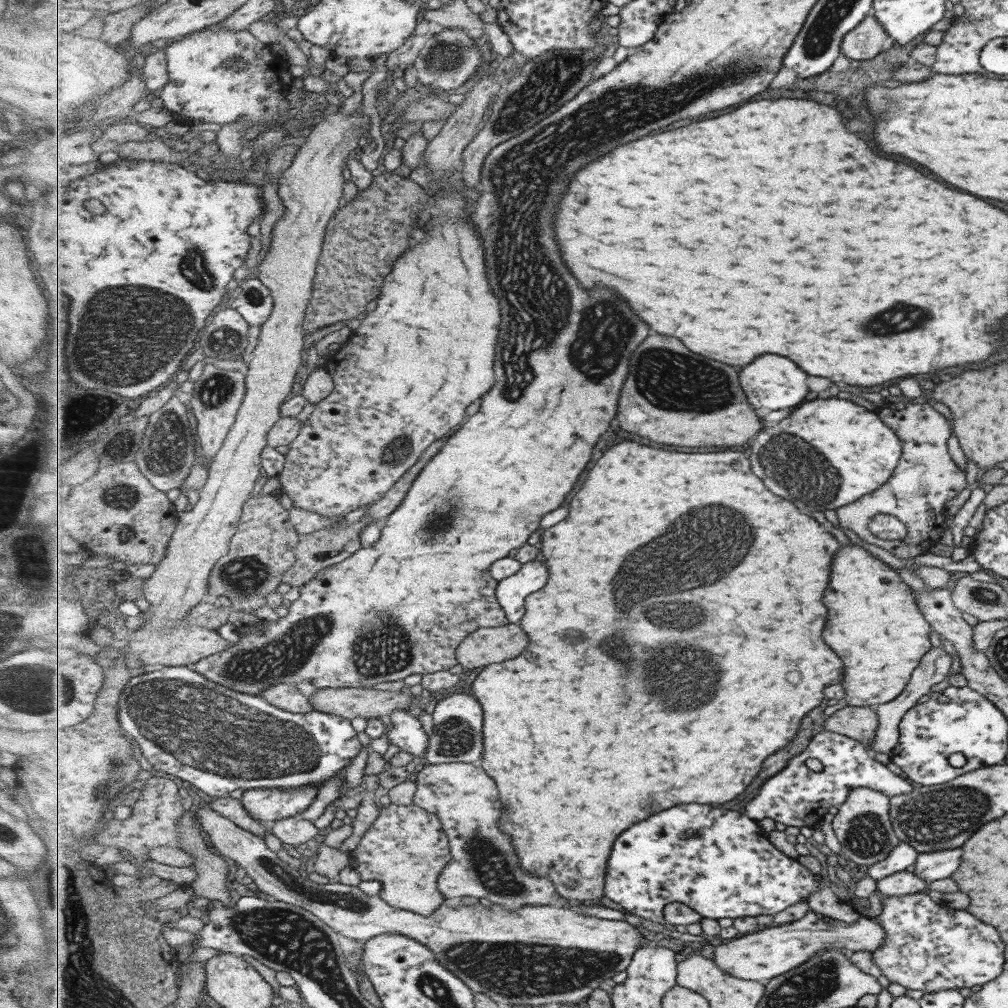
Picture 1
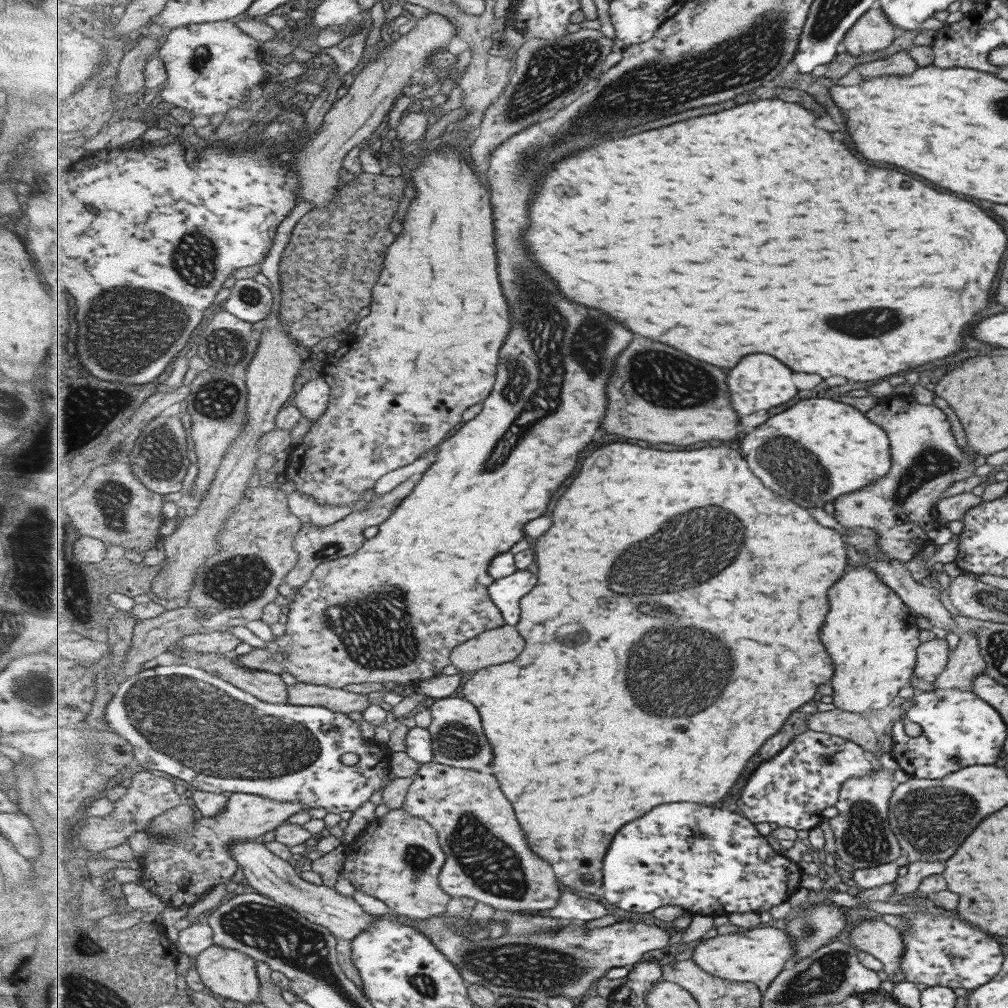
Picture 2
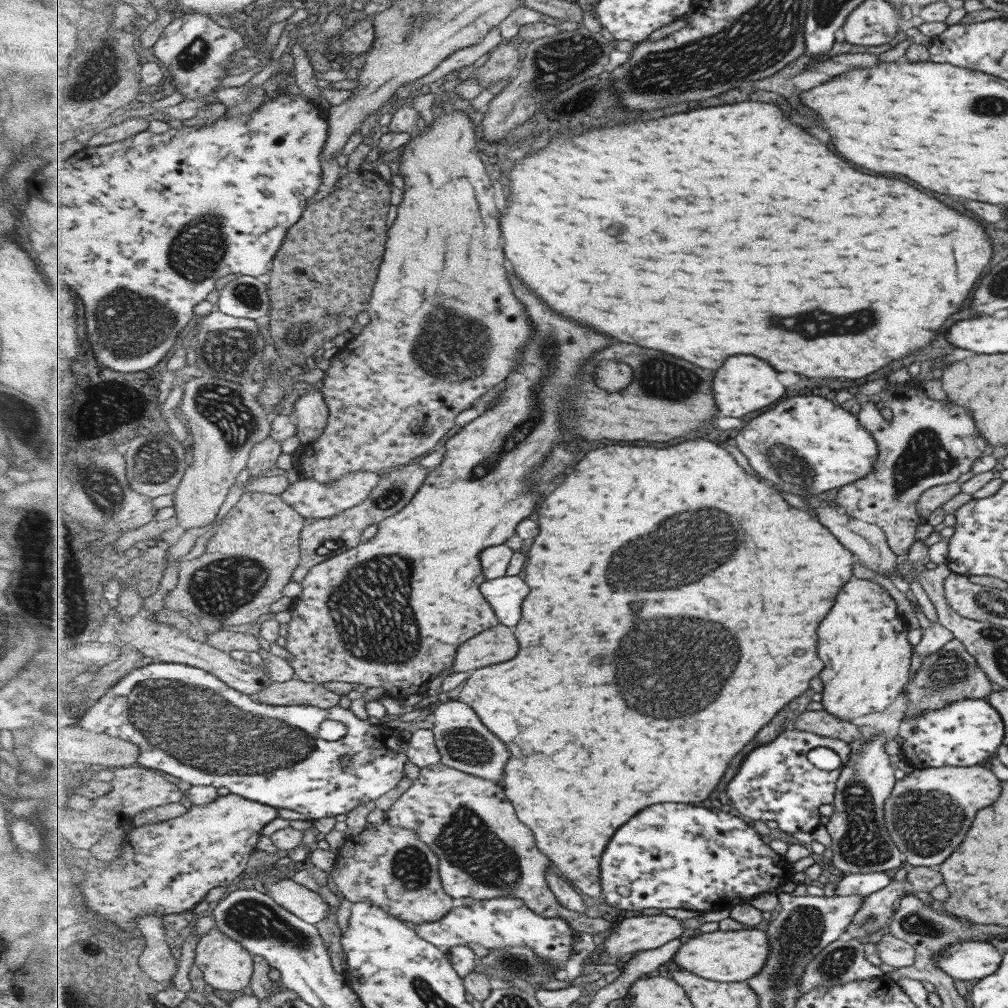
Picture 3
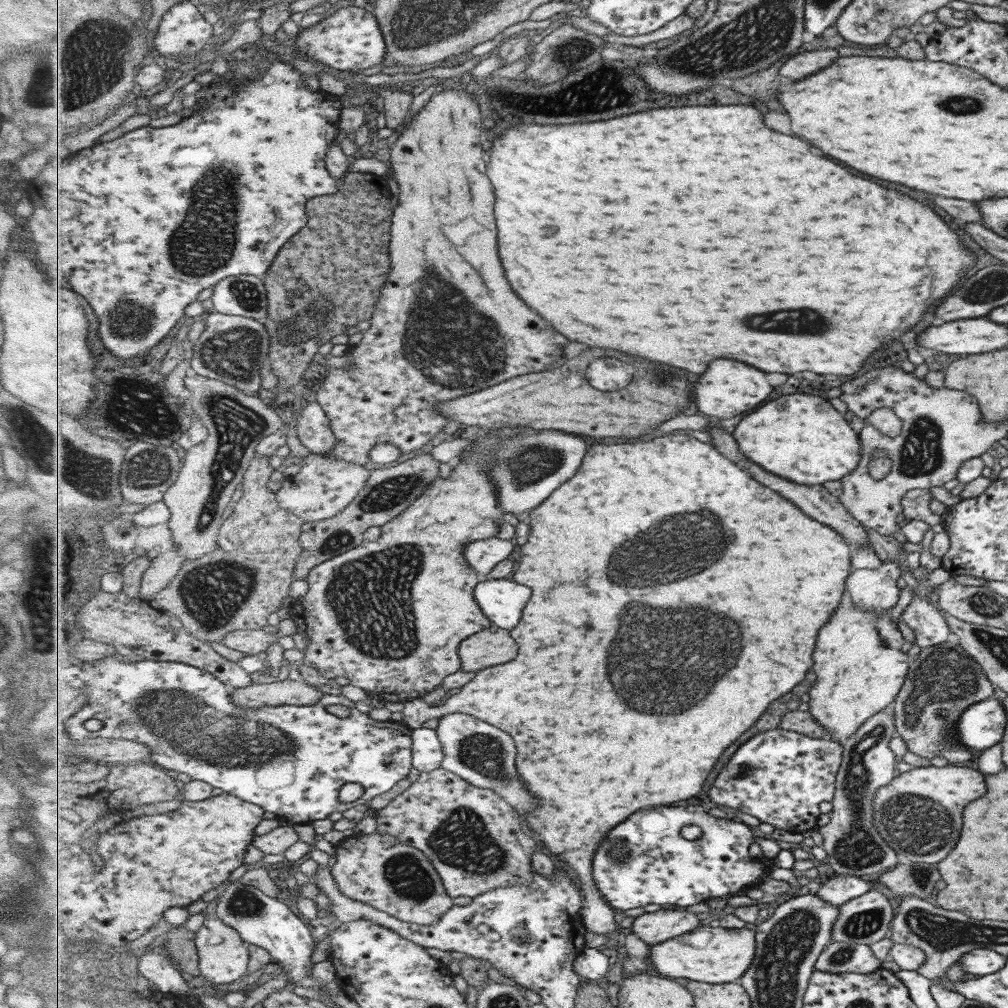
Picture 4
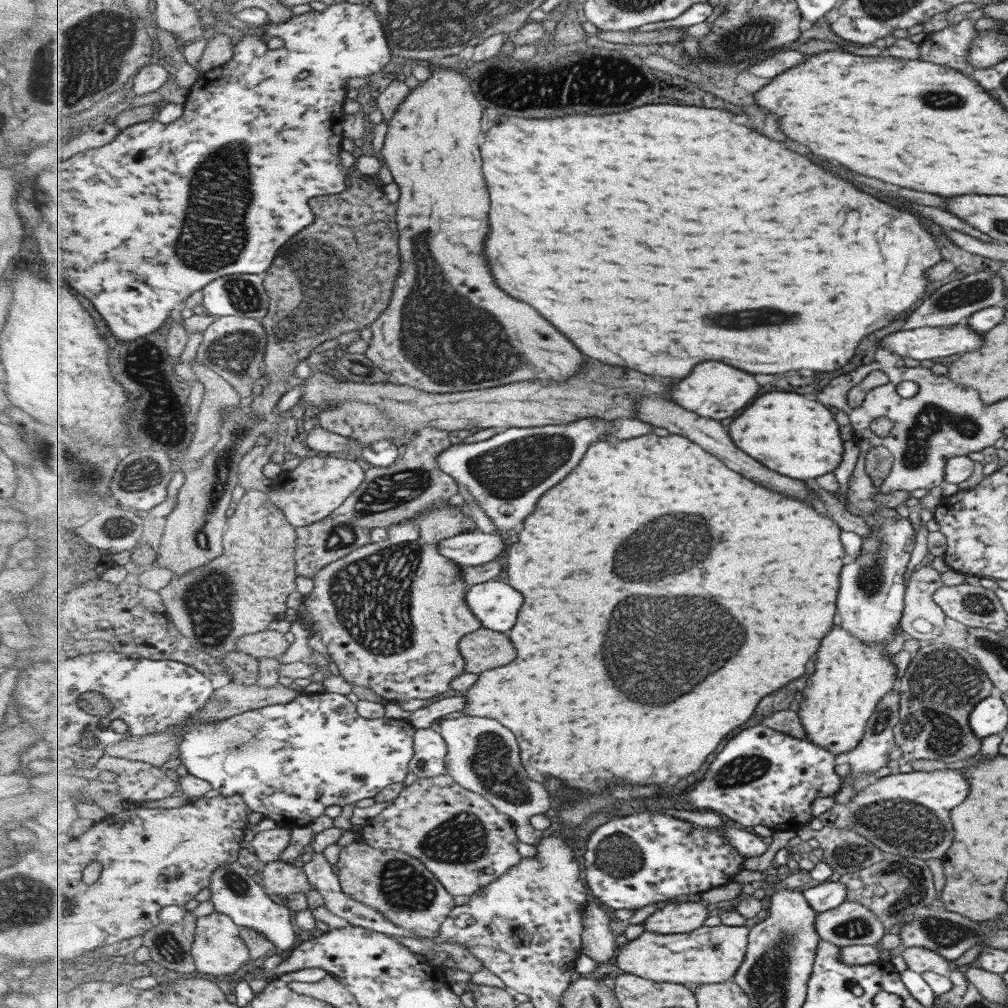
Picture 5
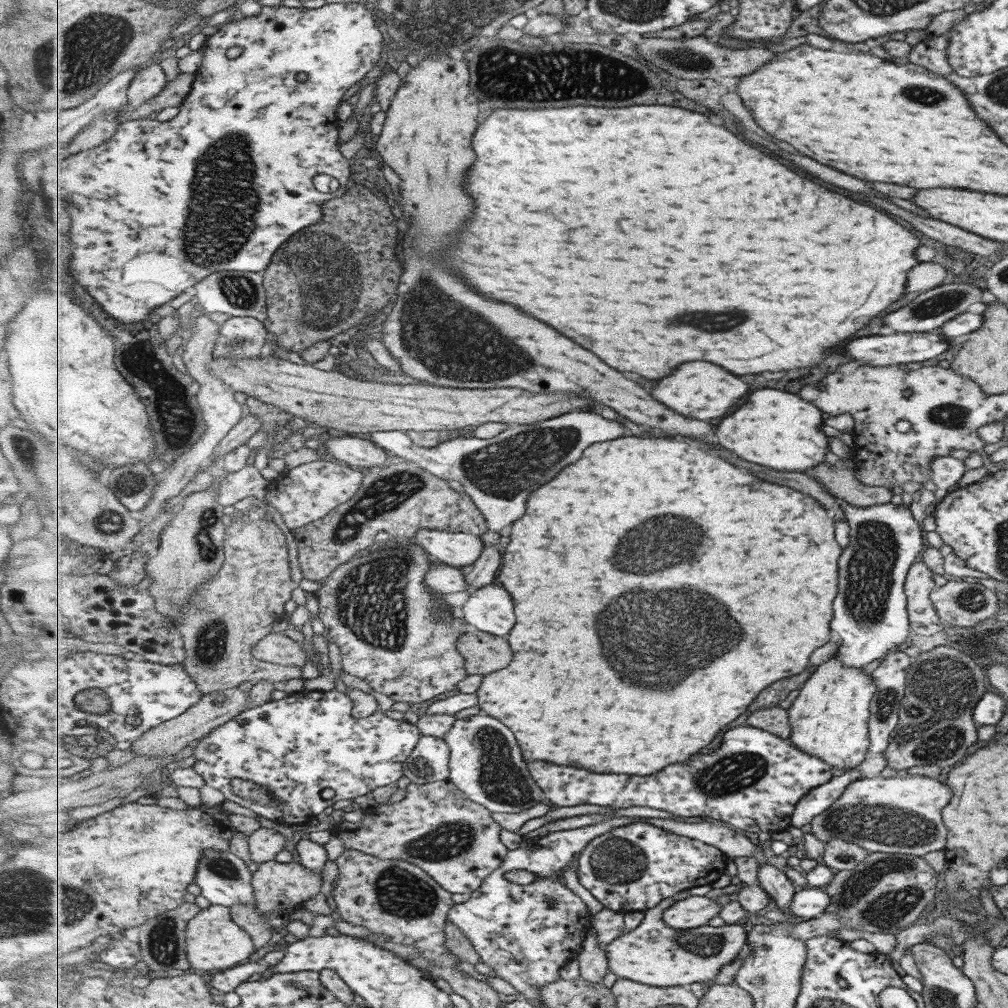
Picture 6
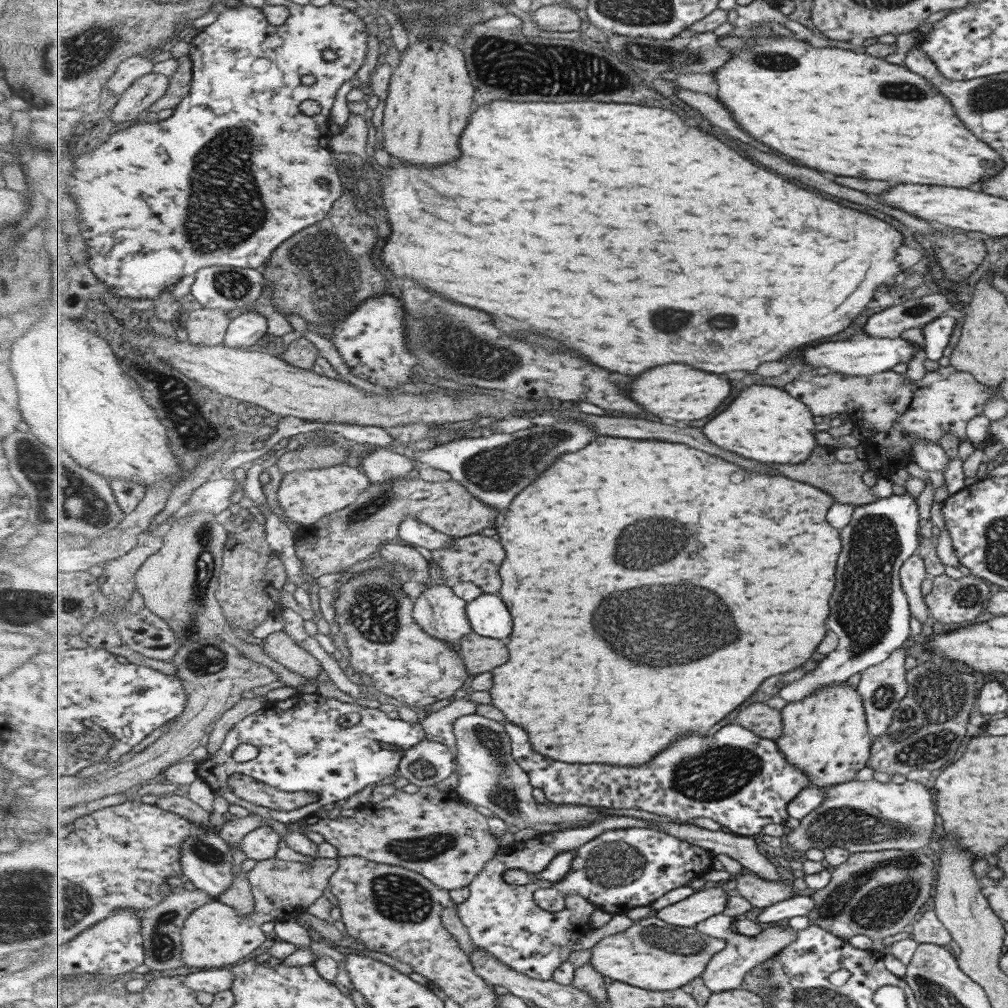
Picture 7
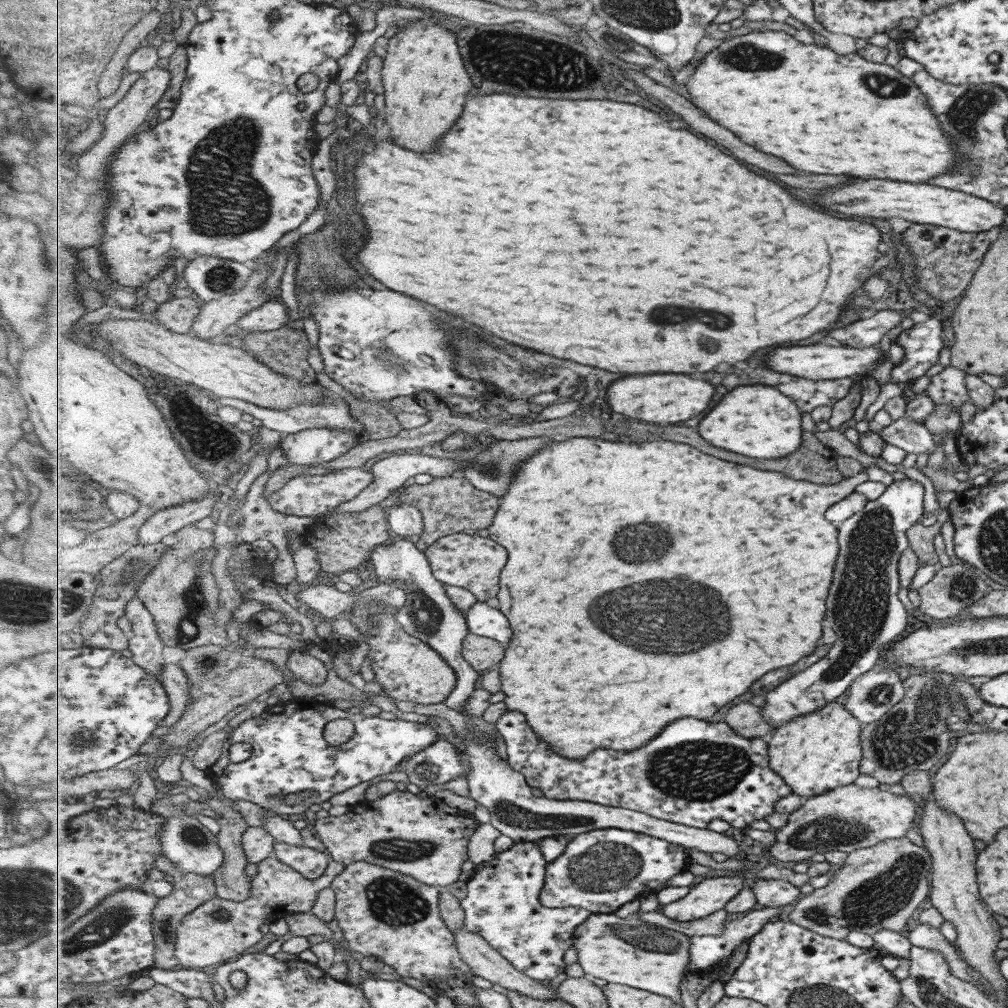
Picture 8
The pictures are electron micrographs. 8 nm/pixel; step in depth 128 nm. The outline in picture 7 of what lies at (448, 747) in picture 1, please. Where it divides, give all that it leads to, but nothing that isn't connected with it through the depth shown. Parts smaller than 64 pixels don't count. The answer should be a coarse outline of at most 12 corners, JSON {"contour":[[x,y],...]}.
{"contour":[[470,714],[450,732],[454,794],[539,835],[607,818],[533,798],[504,721]]}

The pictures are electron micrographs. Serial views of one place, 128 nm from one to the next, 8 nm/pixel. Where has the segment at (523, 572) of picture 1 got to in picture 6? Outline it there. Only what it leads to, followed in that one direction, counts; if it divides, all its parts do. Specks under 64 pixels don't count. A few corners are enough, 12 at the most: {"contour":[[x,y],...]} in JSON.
{"contour":[[493,583],[471,592],[461,615],[497,636],[517,622],[511,592]]}

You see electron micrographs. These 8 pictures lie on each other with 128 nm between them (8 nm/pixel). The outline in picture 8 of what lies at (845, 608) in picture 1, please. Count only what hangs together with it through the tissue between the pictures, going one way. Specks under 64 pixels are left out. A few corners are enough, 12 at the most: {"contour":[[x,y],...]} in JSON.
{"contour":[[842,703],[768,739],[772,768],[806,798],[860,774],[861,724]]}

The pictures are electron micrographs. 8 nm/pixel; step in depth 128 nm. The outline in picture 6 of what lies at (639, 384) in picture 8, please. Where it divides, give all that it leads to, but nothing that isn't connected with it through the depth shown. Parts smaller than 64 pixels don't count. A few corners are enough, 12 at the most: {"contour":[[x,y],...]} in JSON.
{"contour":[[689,362],[653,392],[687,417],[729,414],[751,392],[719,364]]}

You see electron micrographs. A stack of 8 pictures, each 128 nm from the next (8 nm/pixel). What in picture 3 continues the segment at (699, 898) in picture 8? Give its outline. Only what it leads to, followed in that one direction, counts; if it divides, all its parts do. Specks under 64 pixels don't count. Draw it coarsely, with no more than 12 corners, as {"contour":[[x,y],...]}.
{"contour":[[667,914],[616,921],[604,939],[618,959],[661,948],[681,934],[683,922]]}

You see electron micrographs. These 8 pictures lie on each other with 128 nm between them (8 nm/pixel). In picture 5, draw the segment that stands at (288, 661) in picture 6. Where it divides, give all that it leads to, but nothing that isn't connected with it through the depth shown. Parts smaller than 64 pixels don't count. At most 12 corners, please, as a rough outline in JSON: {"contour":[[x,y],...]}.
{"contour":[[268,629],[237,639],[239,651],[259,661],[280,659],[289,644],[284,633]]}

